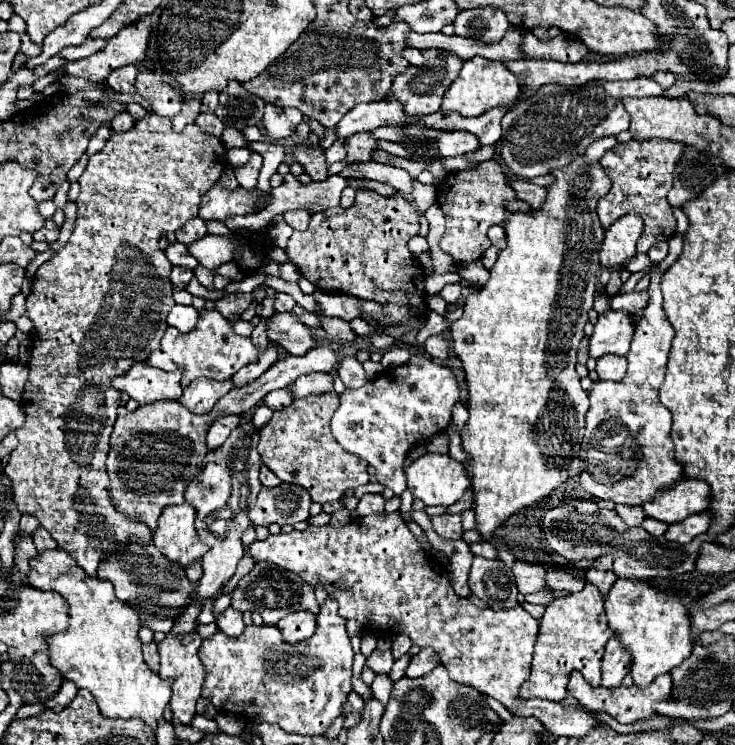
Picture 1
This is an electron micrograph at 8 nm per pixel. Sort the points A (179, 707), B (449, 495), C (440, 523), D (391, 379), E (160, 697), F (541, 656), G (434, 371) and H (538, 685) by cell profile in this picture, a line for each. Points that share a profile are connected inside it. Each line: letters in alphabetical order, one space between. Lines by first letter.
A
B
C
D G
E
F H

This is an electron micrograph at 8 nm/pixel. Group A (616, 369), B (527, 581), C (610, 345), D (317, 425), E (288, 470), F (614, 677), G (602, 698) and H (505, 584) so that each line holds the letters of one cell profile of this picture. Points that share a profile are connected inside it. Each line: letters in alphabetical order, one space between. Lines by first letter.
A
B
C
D E
F
G
H

